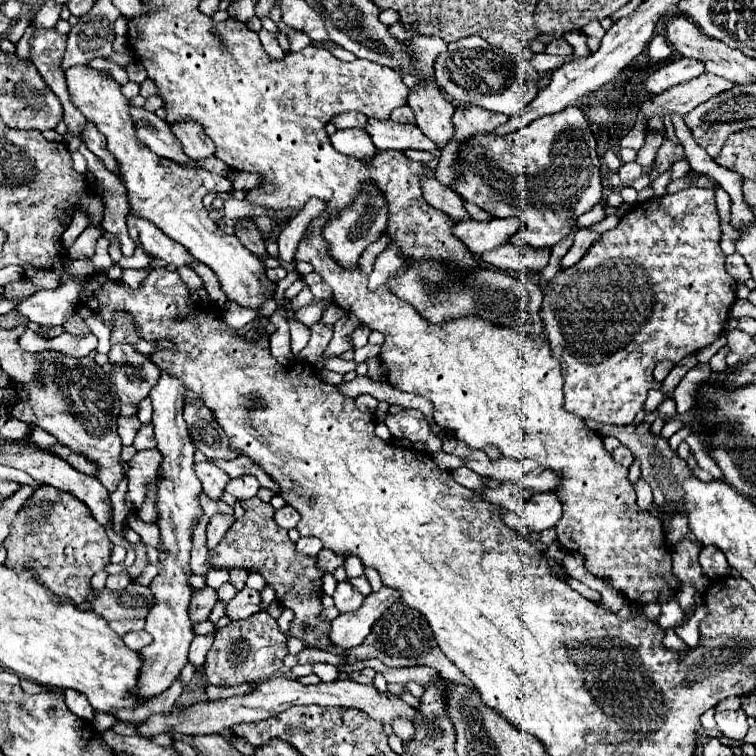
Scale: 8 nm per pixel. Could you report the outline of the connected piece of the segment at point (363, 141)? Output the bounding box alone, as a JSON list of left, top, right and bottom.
[331,128,377,158]

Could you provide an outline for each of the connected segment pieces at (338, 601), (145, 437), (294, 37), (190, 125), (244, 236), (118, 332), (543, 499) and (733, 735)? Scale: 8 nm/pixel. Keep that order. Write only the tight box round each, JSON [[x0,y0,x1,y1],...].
[[333,582,363,614],[135,424,153,450],[289,32,312,50],[171,120,215,162],[237,218,267,256],[111,310,141,344],[523,492,561,532],[715,708,749,740]]

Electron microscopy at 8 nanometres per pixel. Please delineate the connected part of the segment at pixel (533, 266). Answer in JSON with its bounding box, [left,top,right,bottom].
[481,242,551,272]

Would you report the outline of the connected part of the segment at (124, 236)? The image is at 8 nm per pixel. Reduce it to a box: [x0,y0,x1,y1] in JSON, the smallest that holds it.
[79,146,135,256]

